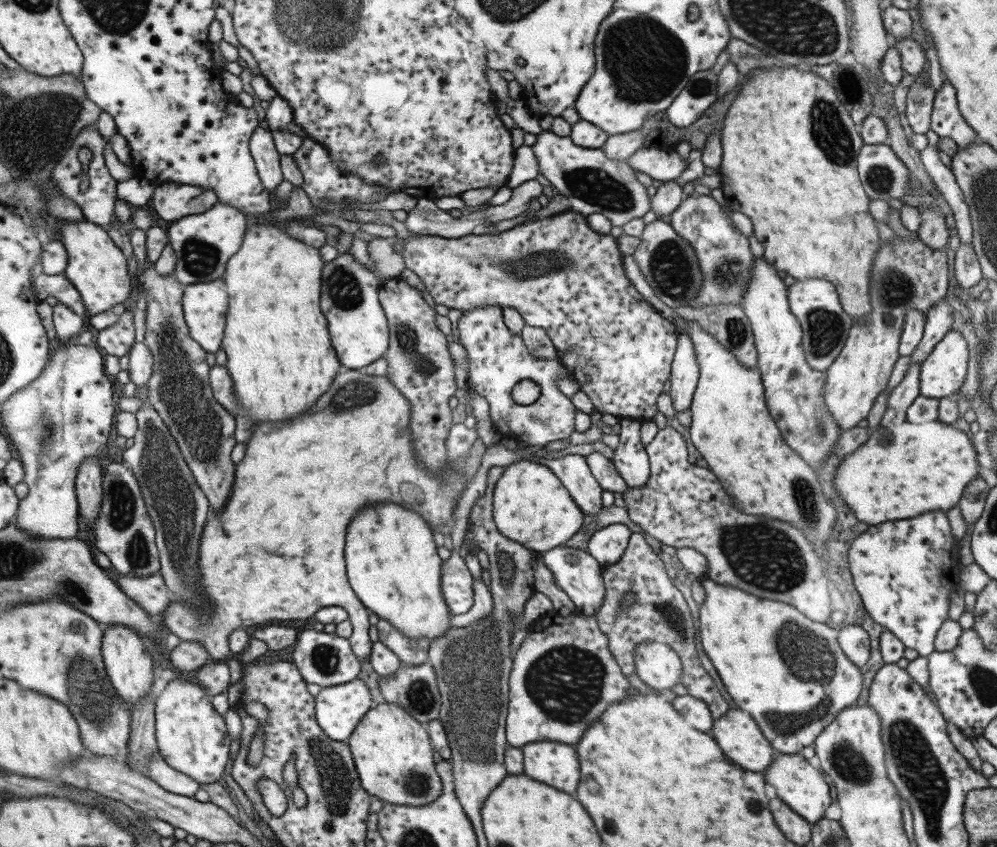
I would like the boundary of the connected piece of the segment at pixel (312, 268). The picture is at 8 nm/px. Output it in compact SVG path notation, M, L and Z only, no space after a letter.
M265 222L263 223L263 225L255 223L248 229L245 229L237 252L234 252L229 257L221 276L228 296L228 305L225 313L220 348L226 354L224 367L227 369L229 378L231 379L234 399L236 400L236 406L238 406L233 417L235 422L233 440L235 443L244 444L249 439L249 436L251 436L251 430L253 430L253 426L257 425L257 422L269 420L269 422L273 423L273 421L293 419L295 416L299 416L301 412L305 412L327 390L327 386L332 383L334 376L341 369L337 355L331 346L325 317L319 312L319 286L321 286L321 267L324 262L321 260L317 248L307 246L300 240L291 238L284 231L284 228L281 229L279 224L275 224L274 226L268 225L268 223L265 224Z

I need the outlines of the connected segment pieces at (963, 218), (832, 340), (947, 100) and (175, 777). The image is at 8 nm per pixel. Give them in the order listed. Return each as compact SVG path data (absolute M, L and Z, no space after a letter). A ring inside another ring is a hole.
M927 145L919 153L919 160L922 162L923 168L926 169L938 192L940 192L953 211L957 238L961 243L971 246L972 226L969 221L968 206L963 200L963 195L955 182L952 172L941 162L937 156L937 151L936 145Z
M820 278L795 280L786 288L788 309L795 316L802 330L801 346L807 364L825 372L839 354L847 338L852 318L842 309L834 286Z
M942 75L942 85L935 92L930 112L930 129L938 137L951 138L957 147L963 148L971 141L981 142L972 128L963 120L958 111L955 89Z
M158 751L152 754L146 767L148 777L172 795L192 797L199 788L199 784L191 780L186 774L171 768Z

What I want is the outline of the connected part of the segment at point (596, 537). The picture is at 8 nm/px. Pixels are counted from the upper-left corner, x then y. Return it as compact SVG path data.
M624 524L604 526L589 537L586 552L602 566L613 564L625 552L631 534Z

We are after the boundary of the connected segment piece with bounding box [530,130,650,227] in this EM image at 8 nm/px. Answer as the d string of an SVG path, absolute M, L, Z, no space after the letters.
M549 130L536 134L536 140L530 147L535 155L539 174L558 190L558 194L563 194L569 200L569 210L572 212L583 216L597 212L603 214L611 226L620 227L633 218L642 218L650 210L646 188L637 181L634 171L625 160L609 159L600 148L581 148L573 144L568 136L562 137Z

